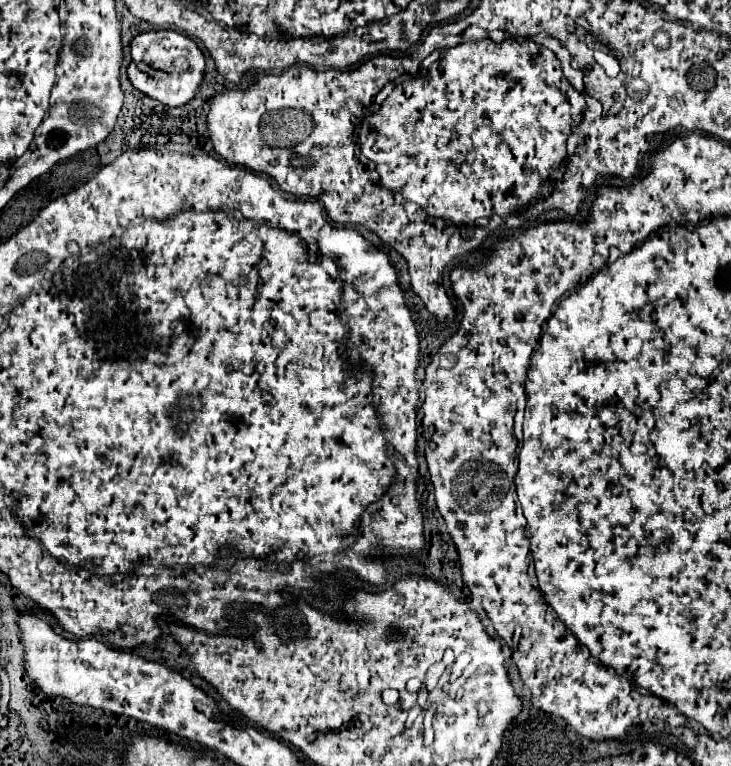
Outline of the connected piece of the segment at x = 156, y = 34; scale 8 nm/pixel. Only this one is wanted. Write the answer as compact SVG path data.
M149 30L141 32L131 40L131 62L127 66L127 76L131 84L147 94L149 98L159 100L167 106L183 106L187 104L201 80L205 70L205 58L203 52L197 48L197 44L175 30Z

